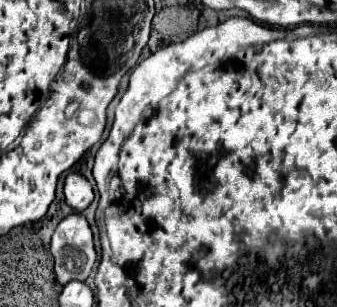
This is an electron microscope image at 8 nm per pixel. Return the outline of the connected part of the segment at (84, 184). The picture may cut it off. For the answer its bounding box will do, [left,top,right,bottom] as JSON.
[64,172,94,212]

